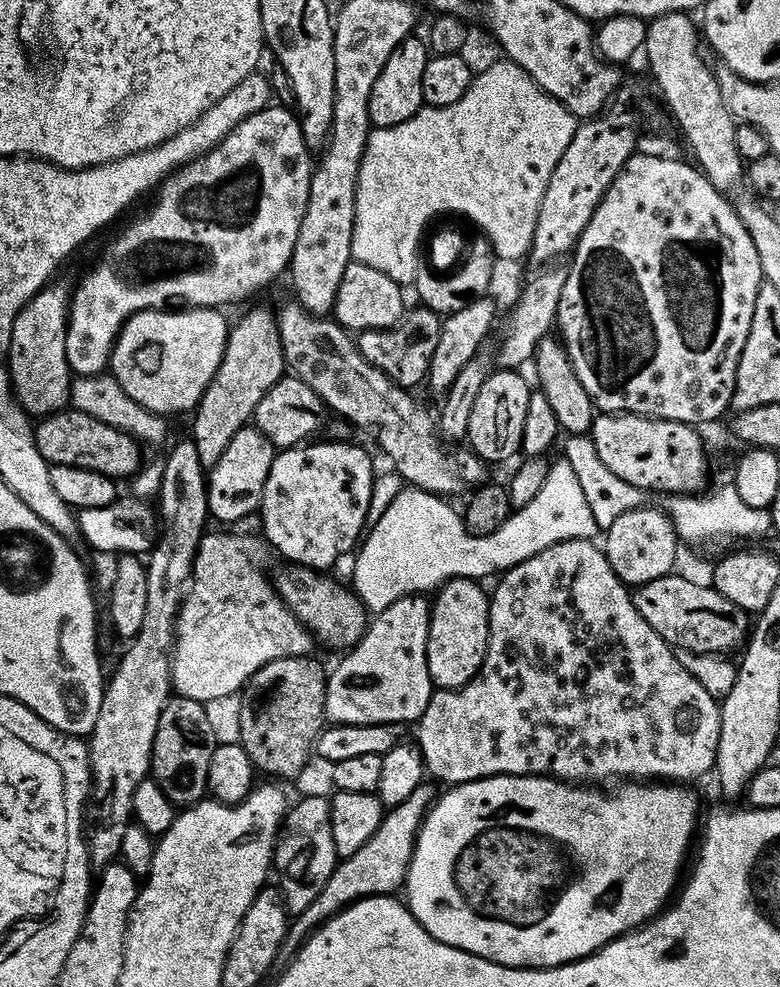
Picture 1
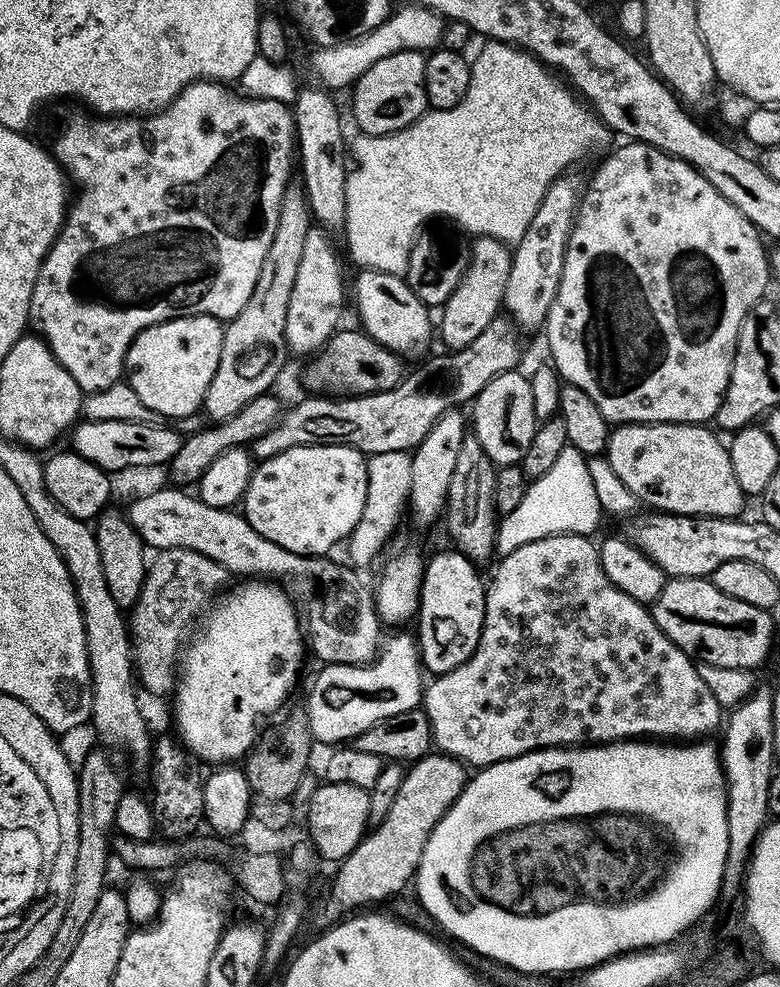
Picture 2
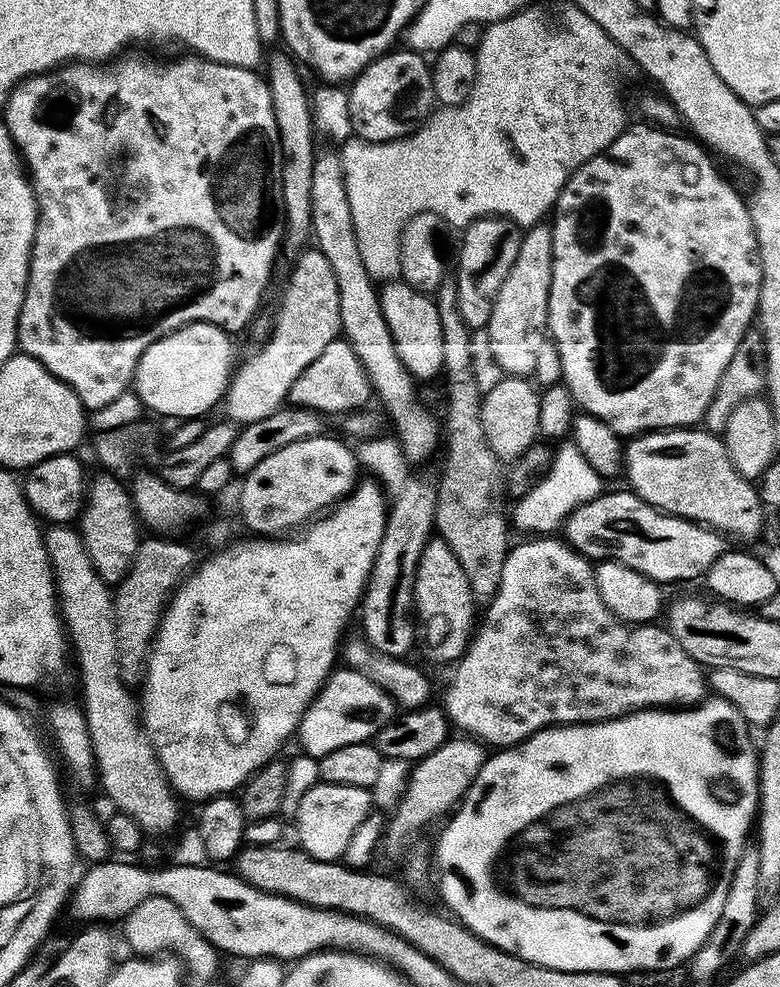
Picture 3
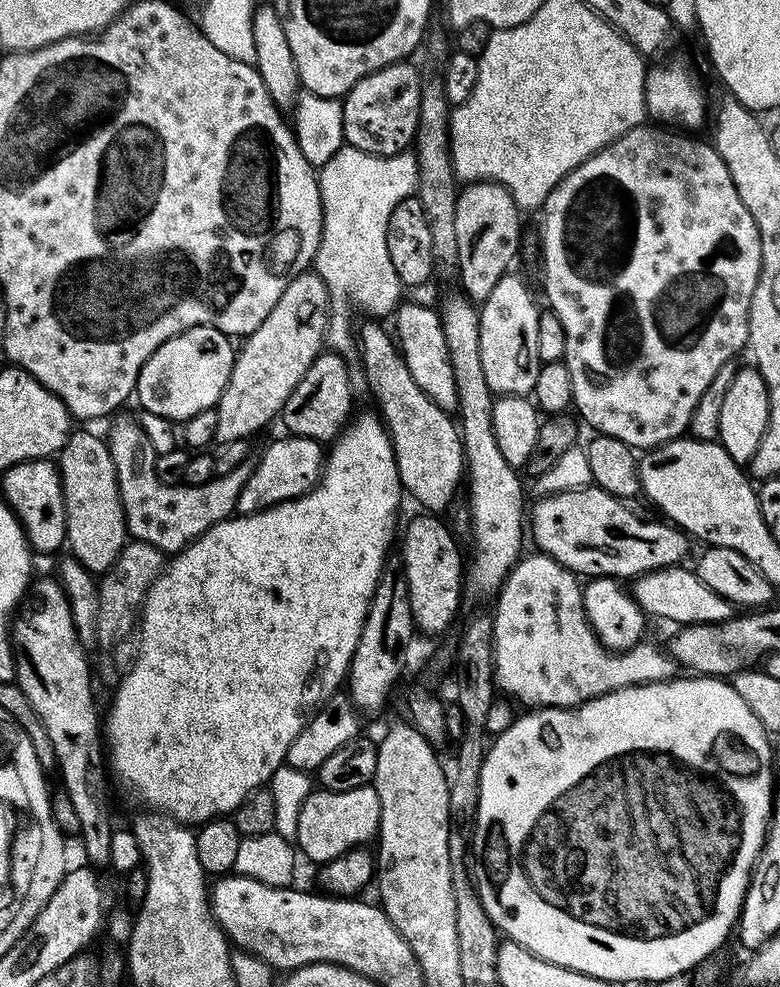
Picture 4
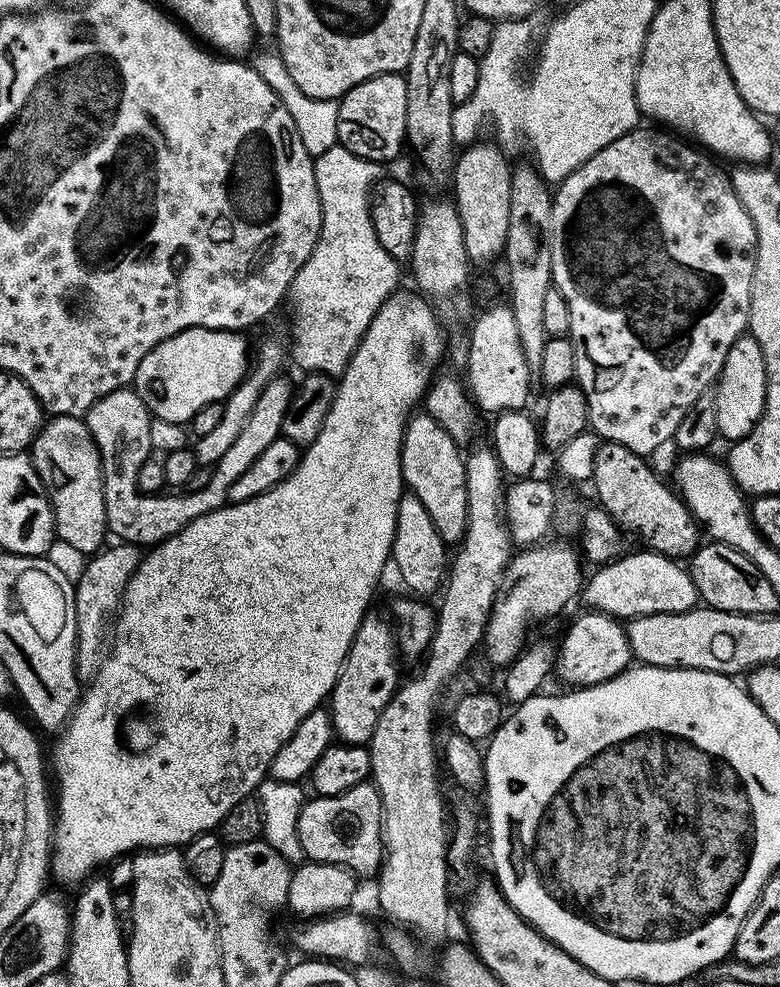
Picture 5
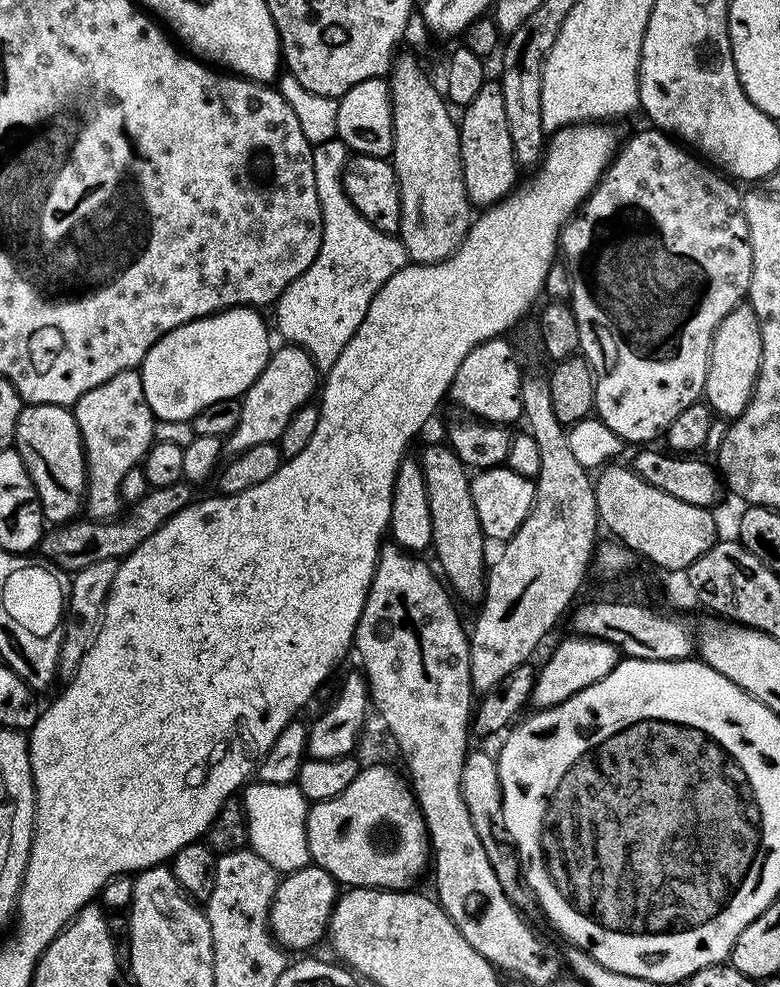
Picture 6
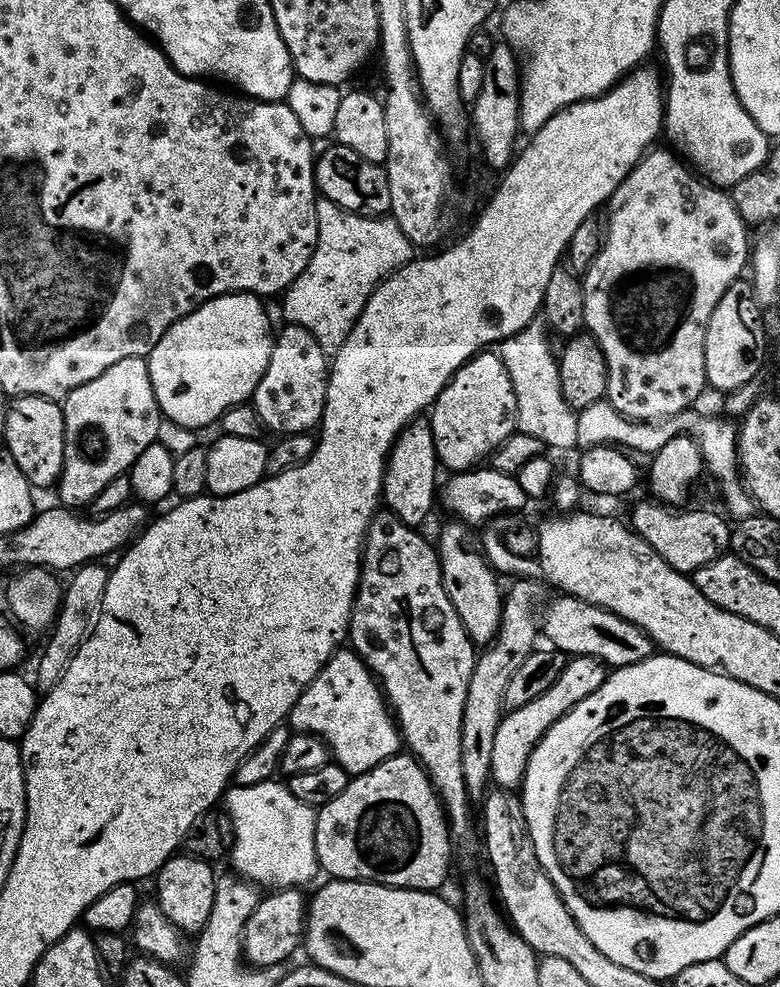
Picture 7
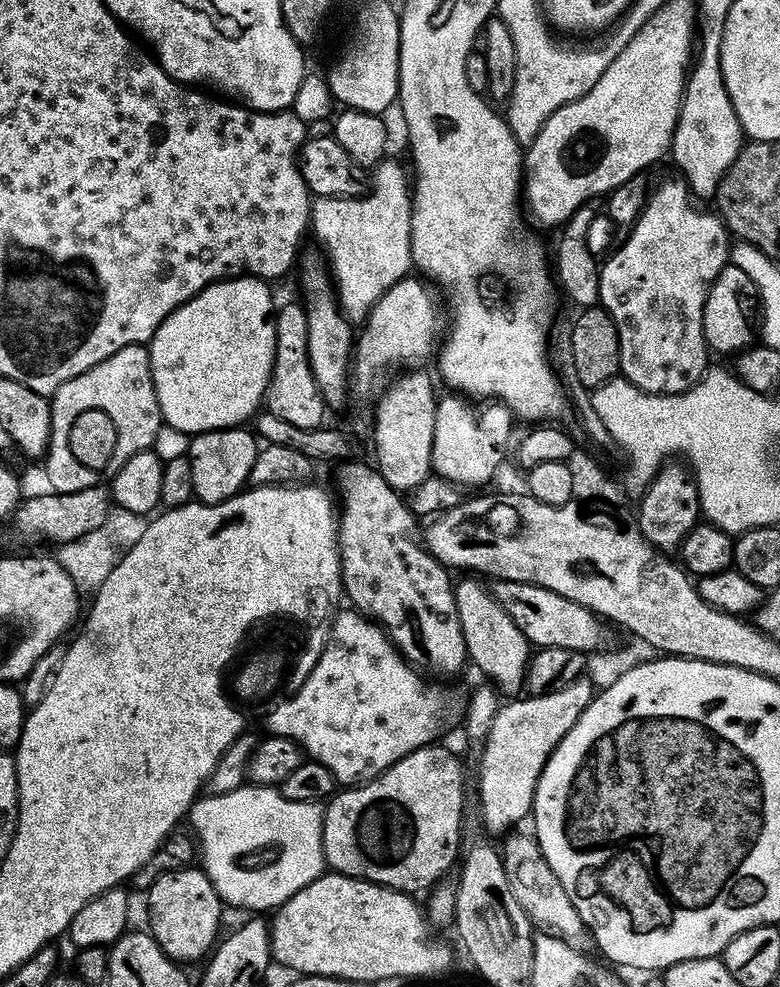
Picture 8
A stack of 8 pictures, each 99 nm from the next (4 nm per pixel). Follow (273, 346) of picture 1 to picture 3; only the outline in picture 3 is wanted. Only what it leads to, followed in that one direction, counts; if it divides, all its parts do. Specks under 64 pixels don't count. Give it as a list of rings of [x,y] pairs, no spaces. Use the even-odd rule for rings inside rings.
[[[279,51],[268,60],[266,79],[274,106],[274,122],[278,126],[280,139],[280,202],[284,213],[282,252],[285,257],[288,255],[292,258],[309,243],[312,234],[310,174],[314,172],[318,133],[313,124],[310,92],[309,89],[304,89],[304,82],[300,78],[301,69],[287,51]]]

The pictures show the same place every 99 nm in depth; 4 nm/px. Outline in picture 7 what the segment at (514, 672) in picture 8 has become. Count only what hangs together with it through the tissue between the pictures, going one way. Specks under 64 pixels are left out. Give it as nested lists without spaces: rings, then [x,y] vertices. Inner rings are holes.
[[[448,518],[448,521],[440,528],[440,544],[438,540],[438,555],[440,557],[440,573],[442,574],[442,586],[446,586],[446,598],[454,602],[454,610],[458,610],[458,618],[462,618],[462,626],[468,637],[477,646],[487,646],[492,643],[497,630],[500,629],[500,618],[504,609],[504,592],[496,579],[498,573],[488,563],[481,545],[472,537],[473,529],[463,520]]]

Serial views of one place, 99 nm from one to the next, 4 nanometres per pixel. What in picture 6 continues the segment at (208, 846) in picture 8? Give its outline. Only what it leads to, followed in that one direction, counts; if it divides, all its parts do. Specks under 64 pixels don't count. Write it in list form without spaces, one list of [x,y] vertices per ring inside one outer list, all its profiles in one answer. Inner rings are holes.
[[[252,782],[243,789],[242,803],[244,805],[244,813],[248,819],[248,844],[252,851],[257,852],[262,858],[266,858],[266,862],[270,862],[270,866],[276,868],[277,873],[287,874],[296,872],[300,868],[308,867],[310,857],[308,854],[308,810],[309,801],[295,786],[291,784],[262,784]]]

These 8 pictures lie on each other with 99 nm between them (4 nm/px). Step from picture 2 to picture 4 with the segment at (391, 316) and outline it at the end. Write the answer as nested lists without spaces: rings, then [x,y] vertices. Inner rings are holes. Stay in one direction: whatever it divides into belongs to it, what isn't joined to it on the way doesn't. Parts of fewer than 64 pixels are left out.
[[[401,303],[394,313],[394,336],[398,341],[400,355],[403,356],[418,390],[434,402],[443,412],[455,413],[460,406],[458,382],[454,382],[454,366],[450,362],[450,350],[446,346],[446,334],[442,330],[439,311],[424,304]]]

